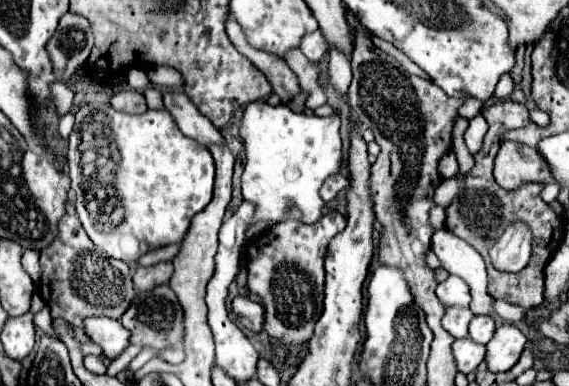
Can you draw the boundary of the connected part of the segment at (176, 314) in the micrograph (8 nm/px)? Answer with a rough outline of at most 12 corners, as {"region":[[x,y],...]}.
{"region":[[169,286],[139,292],[123,326],[131,344],[183,346],[183,308]]}

